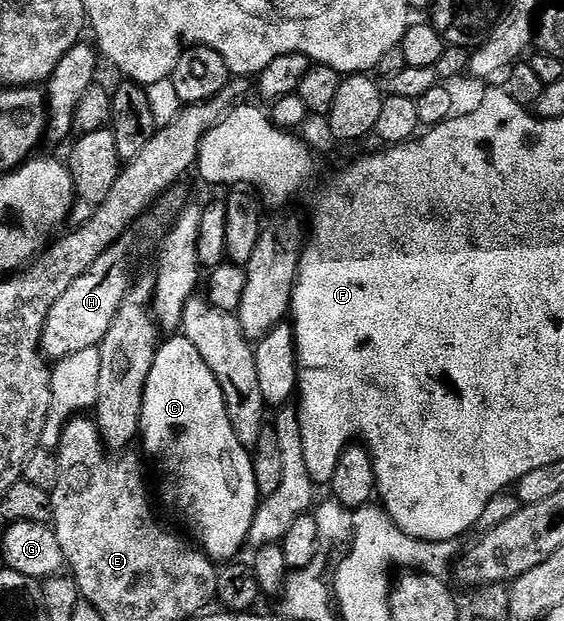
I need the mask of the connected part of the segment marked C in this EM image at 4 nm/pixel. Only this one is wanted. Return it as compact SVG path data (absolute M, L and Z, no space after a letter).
M171 336L171 338L162 343L159 351L155 353L153 360L153 372L149 372L149 384L145 384L145 404L141 408L141 447L142 453L152 458L153 461L159 462L159 474L163 477L163 498L169 505L175 506L177 513L183 517L185 525L191 529L190 537L201 547L204 554L216 564L227 564L239 554L239 549L244 545L248 545L251 537L251 529L253 528L253 520L255 514L259 510L261 495L257 488L257 476L253 476L253 464L251 463L252 451L246 450L241 444L241 440L237 440L237 435L233 433L233 424L229 424L229 412L225 412L225 396L221 392L221 384L217 384L217 376L213 376L213 372L209 372L209 364L205 364L201 352L197 352L197 348L193 348L193 344L189 344L189 340L182 336Z

